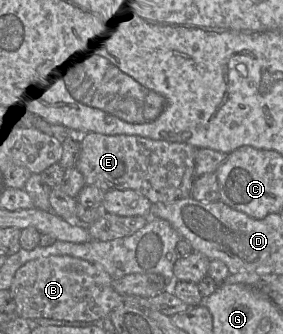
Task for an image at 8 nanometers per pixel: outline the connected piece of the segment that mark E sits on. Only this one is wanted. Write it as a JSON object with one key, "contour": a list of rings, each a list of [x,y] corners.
{"contour":[[[87,133],[80,135],[81,155],[76,165],[87,185],[103,191],[131,189],[148,198],[151,203],[171,203],[190,196],[195,176],[197,148],[179,142],[154,140],[136,135],[104,135]]]}

